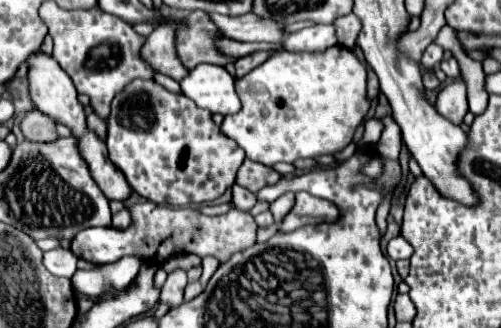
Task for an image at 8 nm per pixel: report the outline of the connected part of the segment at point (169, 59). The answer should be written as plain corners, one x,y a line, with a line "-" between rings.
159,26
157,30
153,30
141,46
139,54
153,70
171,76
177,82
181,82
181,78
189,72
177,56
175,34
173,30
169,30
169,26

